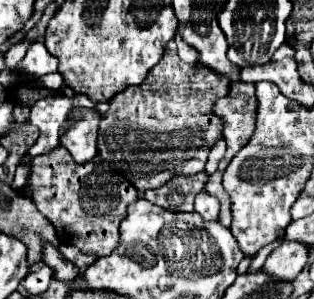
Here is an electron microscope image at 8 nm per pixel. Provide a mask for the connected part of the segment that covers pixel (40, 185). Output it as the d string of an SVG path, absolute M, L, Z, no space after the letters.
M62 146L32 160L30 190L36 208L52 222L62 244L74 244L82 252L108 256L120 242L120 222L126 218L130 202L138 200L138 190L122 178L110 164L98 156L90 162L78 164Z

